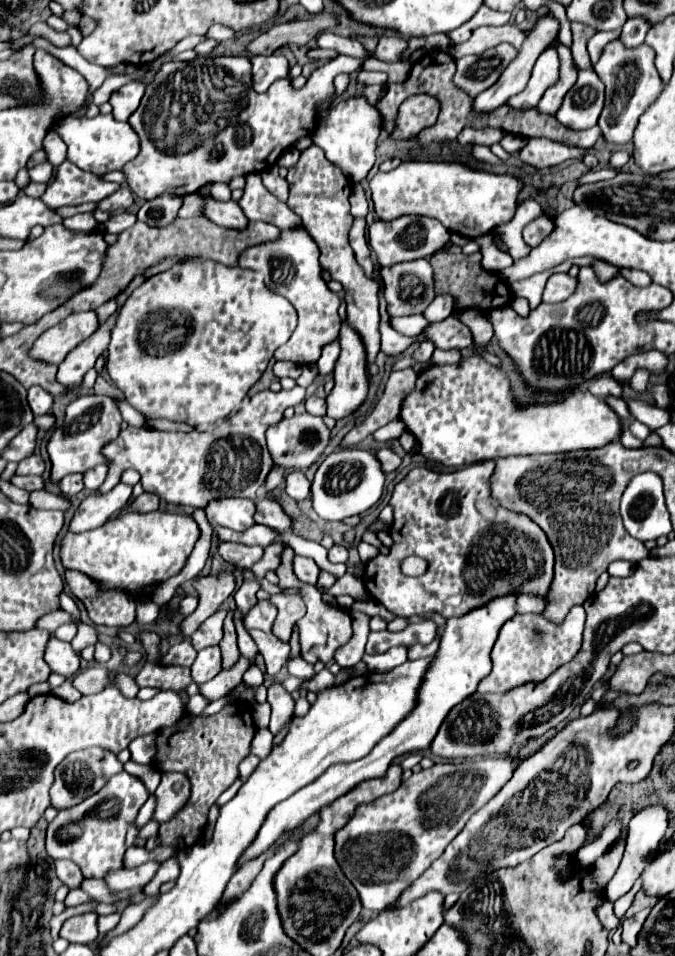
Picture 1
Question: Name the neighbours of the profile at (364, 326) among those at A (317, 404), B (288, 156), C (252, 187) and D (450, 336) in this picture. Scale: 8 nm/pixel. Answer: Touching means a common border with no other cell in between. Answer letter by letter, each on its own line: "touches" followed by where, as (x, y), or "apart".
A: apart
B: touches (296, 162)
C: touches (295, 212)
D: apart

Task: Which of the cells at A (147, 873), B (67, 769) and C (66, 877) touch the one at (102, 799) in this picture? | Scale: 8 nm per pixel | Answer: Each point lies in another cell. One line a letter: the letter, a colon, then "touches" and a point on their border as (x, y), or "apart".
A: touches (111, 870)
B: touches (88, 796)
C: touches (73, 862)

